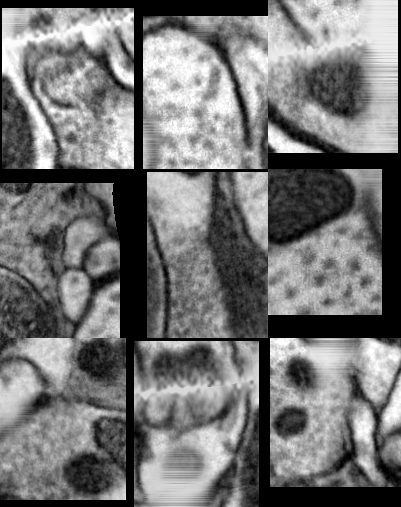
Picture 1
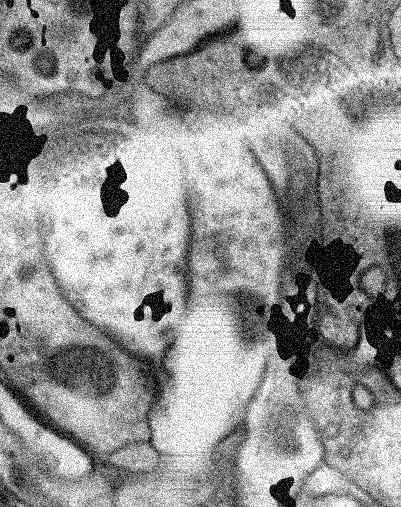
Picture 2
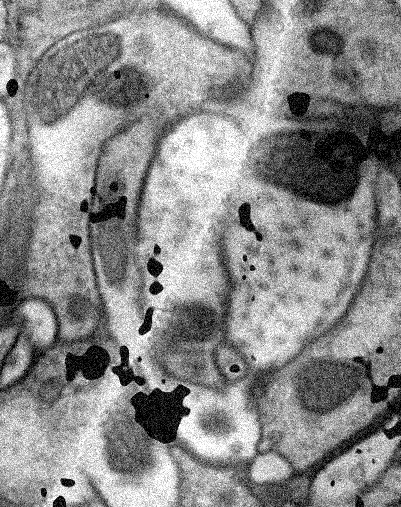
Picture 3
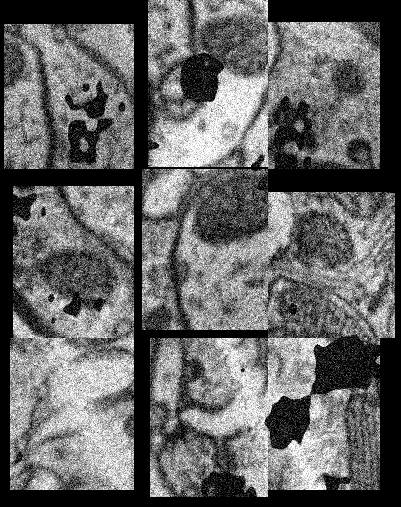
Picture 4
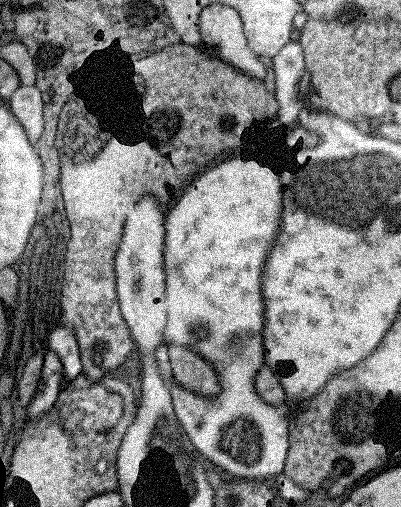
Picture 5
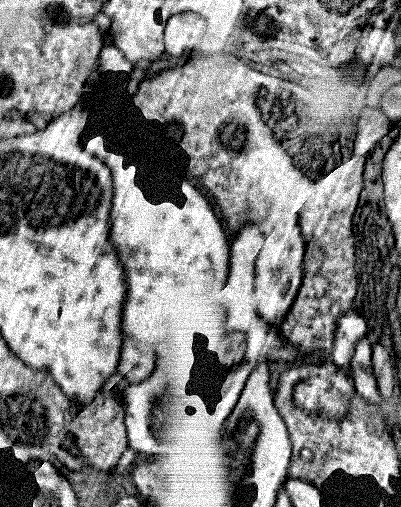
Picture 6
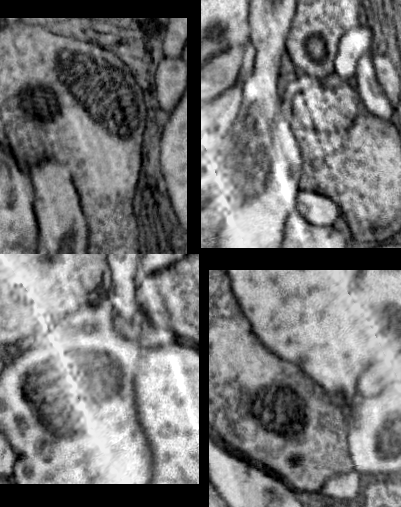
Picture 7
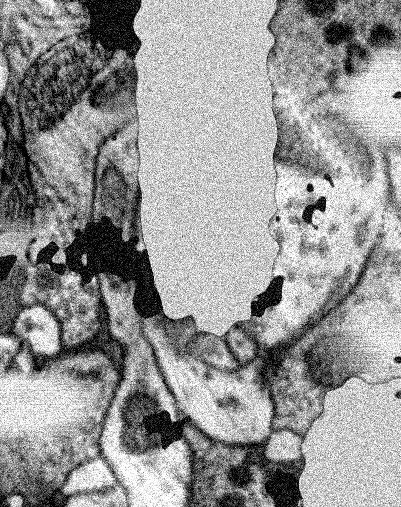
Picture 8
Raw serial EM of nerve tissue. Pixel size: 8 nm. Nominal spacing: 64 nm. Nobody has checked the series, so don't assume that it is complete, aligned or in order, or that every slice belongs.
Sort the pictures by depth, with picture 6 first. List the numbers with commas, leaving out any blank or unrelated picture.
6, 5, 7, 1, 3, 8, 2, 4

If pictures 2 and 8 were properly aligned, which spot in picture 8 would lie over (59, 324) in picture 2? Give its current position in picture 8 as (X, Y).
(358, 311)

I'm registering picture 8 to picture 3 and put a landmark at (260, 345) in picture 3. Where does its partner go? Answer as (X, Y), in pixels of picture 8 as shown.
(272, 323)

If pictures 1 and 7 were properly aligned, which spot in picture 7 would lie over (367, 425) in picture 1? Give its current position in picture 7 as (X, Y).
(128, 267)

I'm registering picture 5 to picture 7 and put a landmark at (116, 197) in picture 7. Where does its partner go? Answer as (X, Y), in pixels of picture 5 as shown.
(83, 224)

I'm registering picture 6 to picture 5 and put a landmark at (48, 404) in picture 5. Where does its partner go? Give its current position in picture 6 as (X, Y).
(365, 397)

